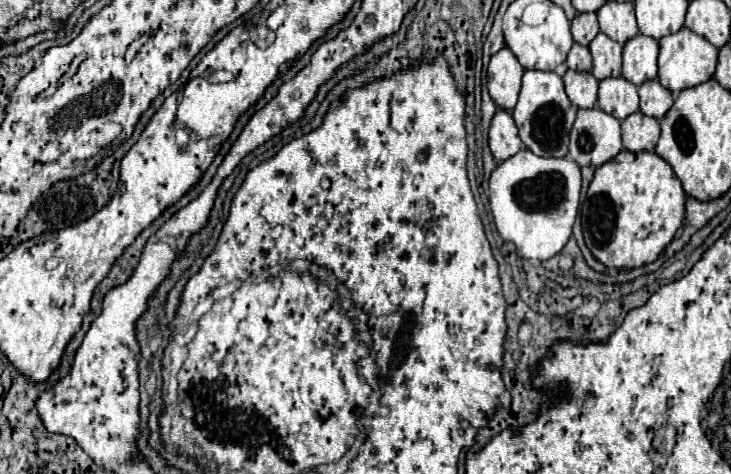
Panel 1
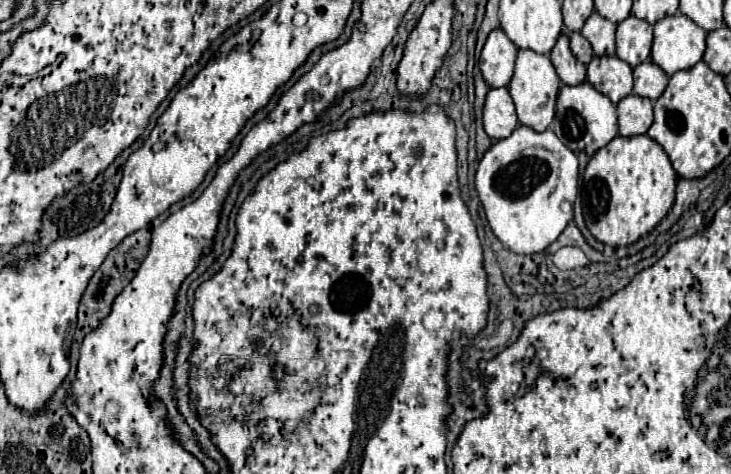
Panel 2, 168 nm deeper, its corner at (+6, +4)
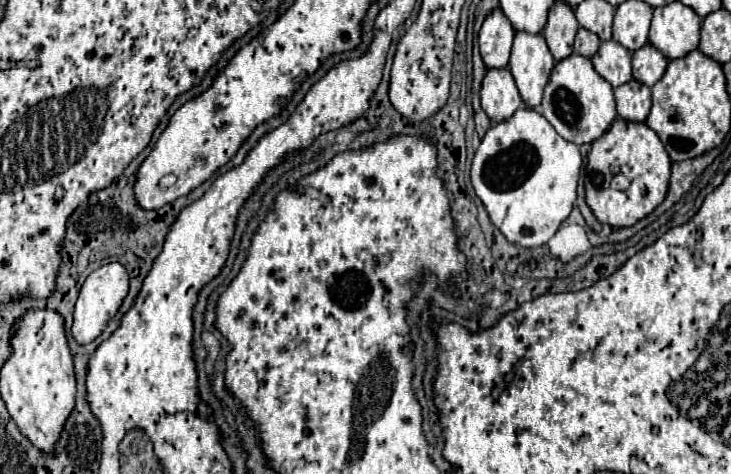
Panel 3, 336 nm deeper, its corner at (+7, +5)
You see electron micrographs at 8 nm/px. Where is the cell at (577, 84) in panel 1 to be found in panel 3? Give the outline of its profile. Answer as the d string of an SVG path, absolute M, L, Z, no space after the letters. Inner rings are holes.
M557 1L549 13L549 21L543 29L543 37L555 61L563 61L573 55L573 39L579 29L575 13L563 1Z

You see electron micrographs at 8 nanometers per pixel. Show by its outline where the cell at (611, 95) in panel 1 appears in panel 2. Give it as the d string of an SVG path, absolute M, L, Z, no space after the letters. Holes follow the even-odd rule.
M616 54L612 56L594 56L588 64L588 82L606 94L614 104L618 104L624 96L632 92L632 68L620 60Z

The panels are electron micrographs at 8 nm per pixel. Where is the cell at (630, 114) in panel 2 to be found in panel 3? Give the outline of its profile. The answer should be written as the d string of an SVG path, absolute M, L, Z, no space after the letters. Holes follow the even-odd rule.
M635 79L615 89L617 113L631 123L643 123L651 109L651 89Z

